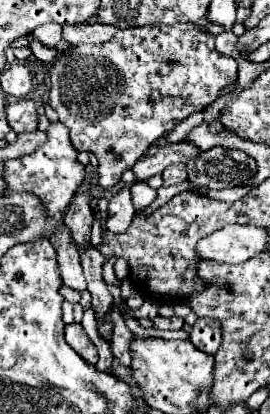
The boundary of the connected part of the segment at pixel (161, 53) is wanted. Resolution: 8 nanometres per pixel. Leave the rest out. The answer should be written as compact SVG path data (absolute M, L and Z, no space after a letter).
M152 24L152 26L138 26L138 28L126 28L126 30L118 30L114 34L112 40L104 42L104 44L78 44L78 46L70 46L66 52L60 54L60 58L52 64L50 68L50 106L56 110L60 122L64 122L68 128L70 128L70 140L72 140L72 146L76 150L88 150L92 152L98 162L100 162L100 168L98 168L98 184L108 190L108 188L114 188L118 182L120 182L120 176L124 170L130 170L134 166L134 162L138 158L142 158L148 148L158 140L162 138L166 132L170 132L178 122L186 120L190 114L194 112L202 112L208 104L212 104L218 96L218 92L228 86L230 82L234 82L236 78L236 72L238 72L238 66L236 66L236 60L234 58L228 58L228 56L222 56L216 46L214 46L214 36L210 32L204 32L200 26L194 26L194 24Z

